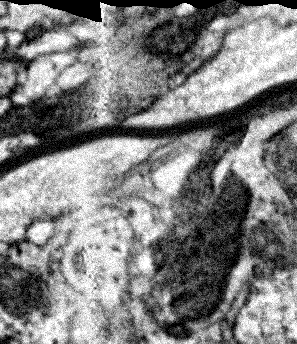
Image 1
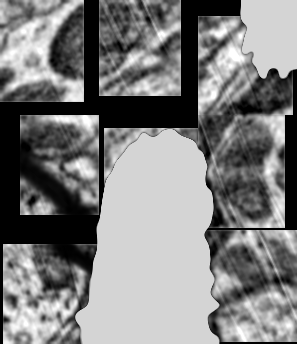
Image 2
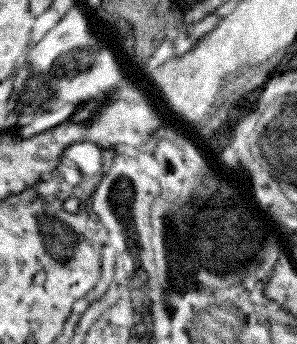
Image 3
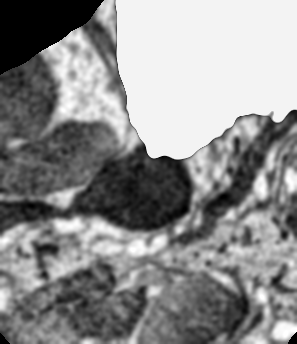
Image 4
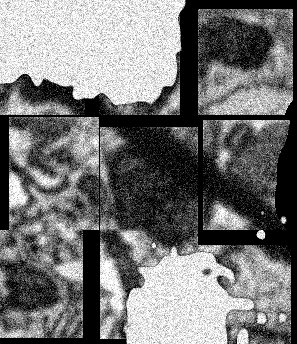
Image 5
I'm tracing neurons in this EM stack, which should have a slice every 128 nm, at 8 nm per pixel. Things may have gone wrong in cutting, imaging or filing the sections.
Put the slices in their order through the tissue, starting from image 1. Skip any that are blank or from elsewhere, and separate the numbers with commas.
1, 3, 2, 5, 4

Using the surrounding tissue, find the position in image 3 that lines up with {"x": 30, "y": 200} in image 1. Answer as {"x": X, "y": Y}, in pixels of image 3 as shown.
{"x": 68, "y": 142}

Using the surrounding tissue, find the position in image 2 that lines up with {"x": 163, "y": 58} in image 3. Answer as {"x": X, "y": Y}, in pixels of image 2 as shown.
{"x": 149, "y": 42}

